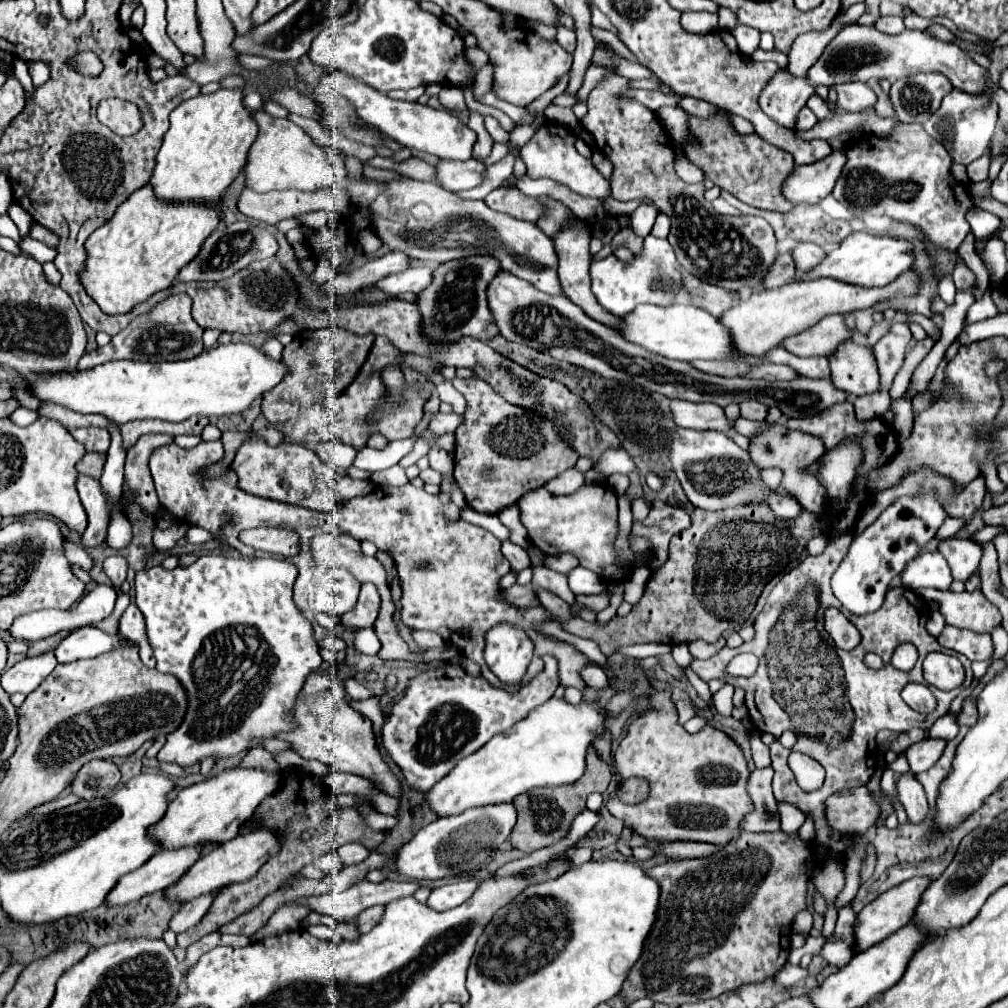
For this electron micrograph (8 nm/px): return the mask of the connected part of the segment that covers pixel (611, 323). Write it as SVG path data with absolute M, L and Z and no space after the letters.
M572 221L568 225L562 227L562 231L554 237L554 243L556 243L556 251L558 251L558 257L560 257L560 269L558 269L558 275L560 275L560 283L562 283L562 289L566 293L566 297L576 303L582 311L586 311L588 317L596 319L598 323L604 323L612 329L620 329L620 317L614 317L612 313L604 311L596 297L592 295L591 291L591 277L590 277L590 264L592 262L592 256L588 251L588 243L590 243L590 231L584 227L584 223L580 221Z

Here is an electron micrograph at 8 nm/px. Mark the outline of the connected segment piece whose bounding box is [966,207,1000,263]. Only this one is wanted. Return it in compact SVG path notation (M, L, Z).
M980 207L970 209L968 215L966 215L966 219L968 219L970 227L972 227L974 237L976 237L976 243L974 243L976 253L978 253L978 257L980 257L982 263L984 263L984 247L986 247L986 243L988 243L988 237L998 229L1000 219L998 219L996 215L992 215L992 213L980 209Z

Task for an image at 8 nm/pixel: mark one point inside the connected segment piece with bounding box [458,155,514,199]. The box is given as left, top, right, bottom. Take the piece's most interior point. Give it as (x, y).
(495, 176)

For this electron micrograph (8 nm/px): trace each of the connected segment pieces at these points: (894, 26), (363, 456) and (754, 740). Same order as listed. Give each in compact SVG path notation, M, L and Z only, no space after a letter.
M880 17L876 21L876 29L882 31L882 33L890 33L890 35L896 35L900 33L900 17Z
M404 439L404 441L392 441L388 443L386 449L382 451L376 451L376 449L370 449L370 447L364 447L356 453L356 459L354 459L354 467L362 469L362 471L382 471L382 469L388 469L392 465L396 465L414 445L414 439Z
M752 733L750 745L752 745L752 759L754 759L754 765L756 765L758 769L770 767L770 751L768 751L768 745L764 745L764 743L760 741L760 733Z

